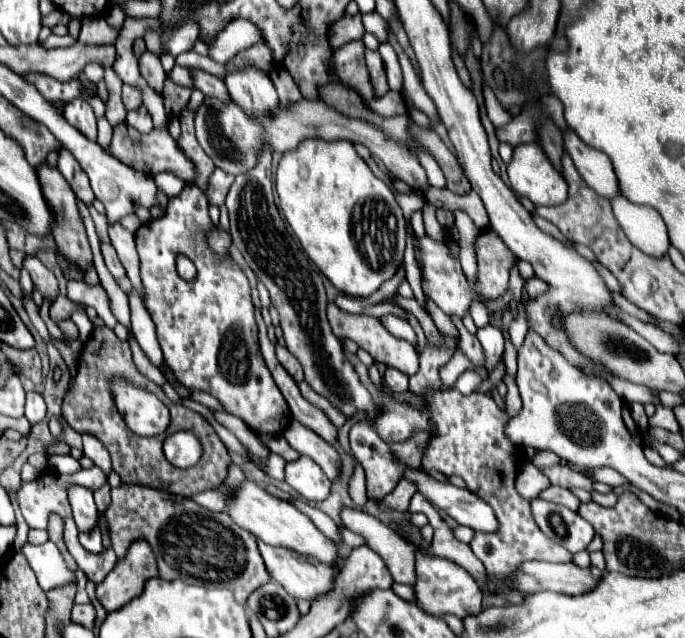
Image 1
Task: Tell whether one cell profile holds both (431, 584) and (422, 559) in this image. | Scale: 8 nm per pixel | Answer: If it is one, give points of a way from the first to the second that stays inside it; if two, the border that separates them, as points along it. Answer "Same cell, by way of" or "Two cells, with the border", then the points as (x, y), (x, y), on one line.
Same cell, by way of (429, 572)

